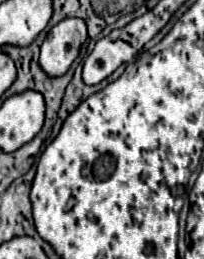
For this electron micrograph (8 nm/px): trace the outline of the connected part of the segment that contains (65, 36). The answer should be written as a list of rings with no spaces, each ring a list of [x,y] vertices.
[[[69,17],[51,27],[47,39],[41,45],[39,65],[51,77],[67,73],[71,63],[77,59],[81,45],[87,39],[87,25],[83,19]]]

